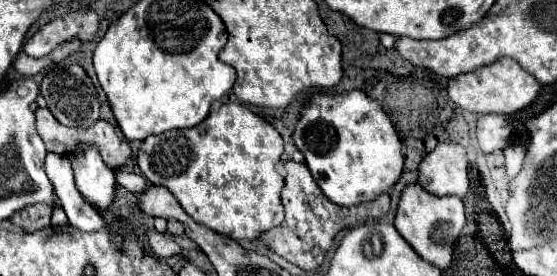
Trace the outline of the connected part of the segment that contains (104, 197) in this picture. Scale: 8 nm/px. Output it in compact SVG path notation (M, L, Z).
M81 147L69 157L75 171L75 185L81 197L97 209L109 209L115 201L115 173L103 163L95 147Z

